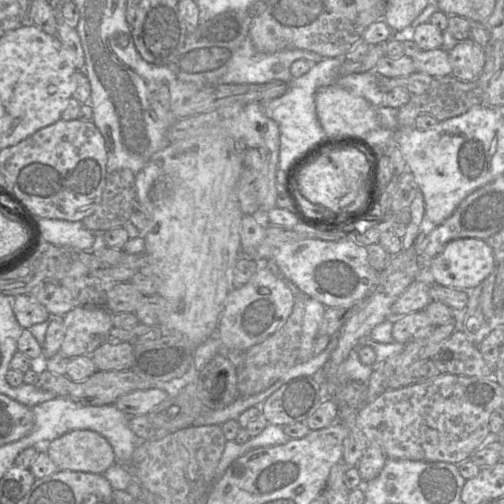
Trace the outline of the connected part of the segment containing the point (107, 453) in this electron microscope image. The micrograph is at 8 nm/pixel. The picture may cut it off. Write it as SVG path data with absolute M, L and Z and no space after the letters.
M72 430L42 447L59 470L103 474L115 462L108 440L92 430Z

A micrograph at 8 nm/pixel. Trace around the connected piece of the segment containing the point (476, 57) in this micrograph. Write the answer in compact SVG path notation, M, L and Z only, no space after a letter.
M472 40L458 42L448 51L451 74L462 81L472 81L480 75L485 64L482 47Z

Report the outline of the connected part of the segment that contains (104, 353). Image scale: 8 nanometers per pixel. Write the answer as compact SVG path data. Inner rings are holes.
M129 342L102 343L90 357L97 370L129 370L134 361L134 347Z

